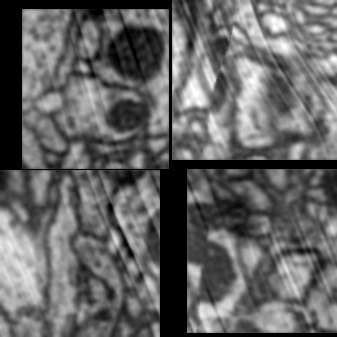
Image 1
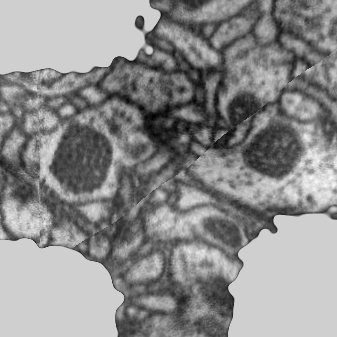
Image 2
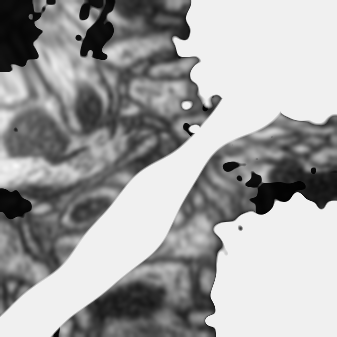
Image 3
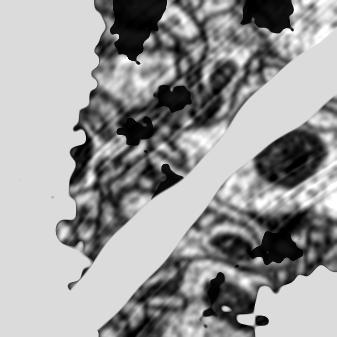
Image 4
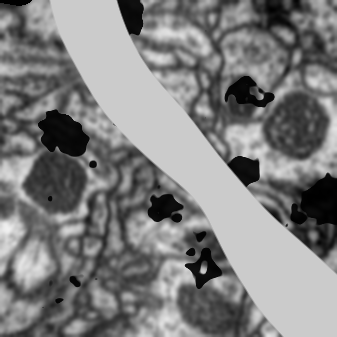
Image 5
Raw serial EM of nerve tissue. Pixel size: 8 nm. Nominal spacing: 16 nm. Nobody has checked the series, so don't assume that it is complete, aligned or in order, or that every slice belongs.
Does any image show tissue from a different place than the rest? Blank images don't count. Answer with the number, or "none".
none

